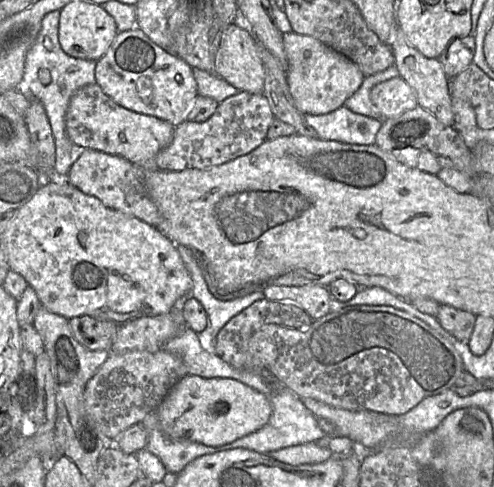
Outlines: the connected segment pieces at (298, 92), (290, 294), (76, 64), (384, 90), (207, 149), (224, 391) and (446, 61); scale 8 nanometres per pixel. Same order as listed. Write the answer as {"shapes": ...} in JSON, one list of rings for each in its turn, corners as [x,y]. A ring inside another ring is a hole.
{"shapes":[[[[295,32],[285,33],[282,37],[287,56],[286,79],[295,106],[303,114],[324,115],[344,105],[361,86],[365,76],[349,58],[326,46],[316,38]]],[[[271,286],[263,294],[267,300],[298,304],[313,320],[330,313],[331,294],[326,286]]],[[[60,11],[47,13],[41,24],[40,32],[33,46],[27,52],[24,64],[24,74],[21,85],[27,89],[28,95],[40,101],[46,111],[55,142],[55,165],[51,175],[67,177],[68,172],[76,160],[77,148],[66,132],[66,112],[72,91],[79,86],[95,84],[96,61],[74,58],[67,55],[61,48],[58,37]],[[40,69],[50,71],[51,82],[43,85],[38,79]]],[[[400,76],[375,85],[370,98],[382,119],[396,118],[418,106],[414,90]]],[[[239,92],[219,103],[215,113],[207,121],[197,123],[186,120],[177,126],[171,144],[156,156],[156,167],[178,172],[225,164],[259,147],[266,140],[274,118],[269,103],[262,94]]],[[[186,375],[171,388],[156,414],[167,438],[215,447],[262,428],[271,417],[272,405],[264,394],[237,380]]],[[[471,35],[464,38],[456,38],[448,44],[438,59],[449,79],[455,78],[473,64],[475,50],[475,38]]]]}

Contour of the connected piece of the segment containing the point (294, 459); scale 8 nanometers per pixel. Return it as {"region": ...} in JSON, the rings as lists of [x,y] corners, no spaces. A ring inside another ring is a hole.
{"region":[[[314,442],[282,448],[267,455],[293,466],[322,463],[333,457],[329,448],[320,447]]]}

